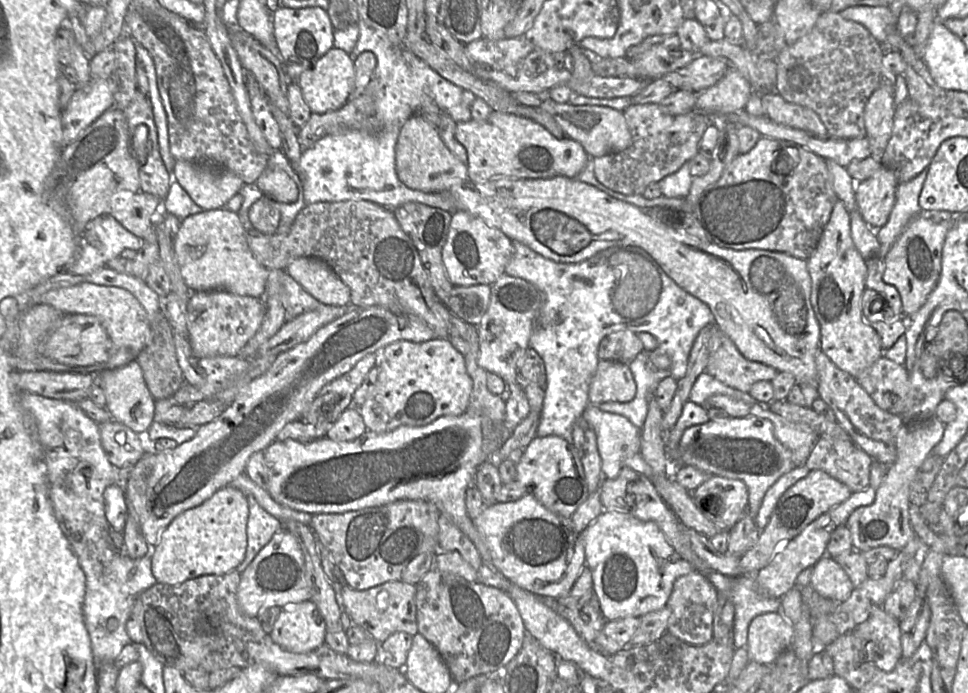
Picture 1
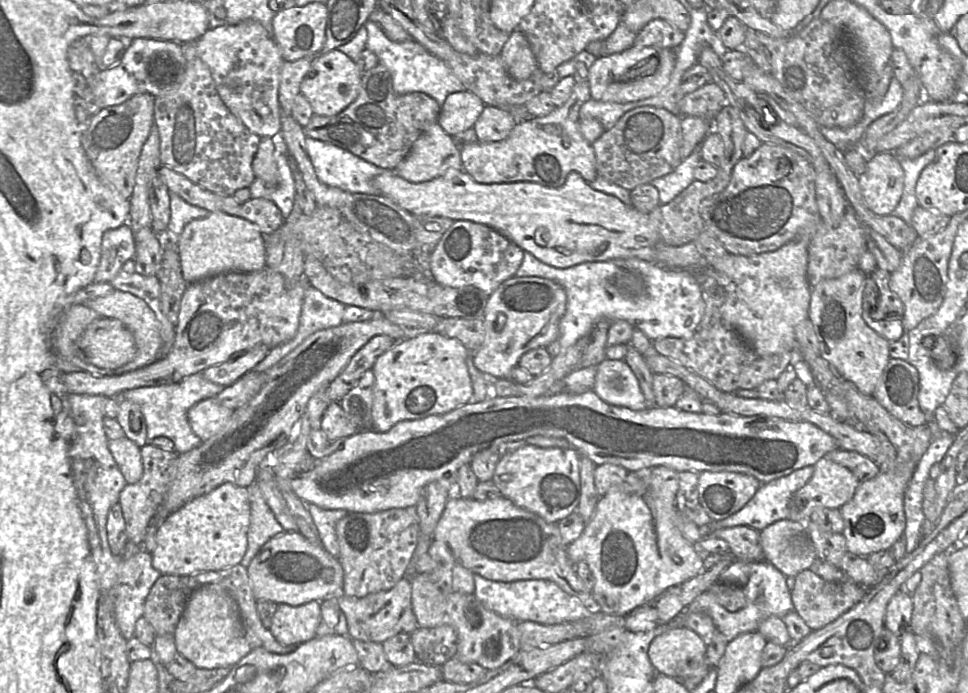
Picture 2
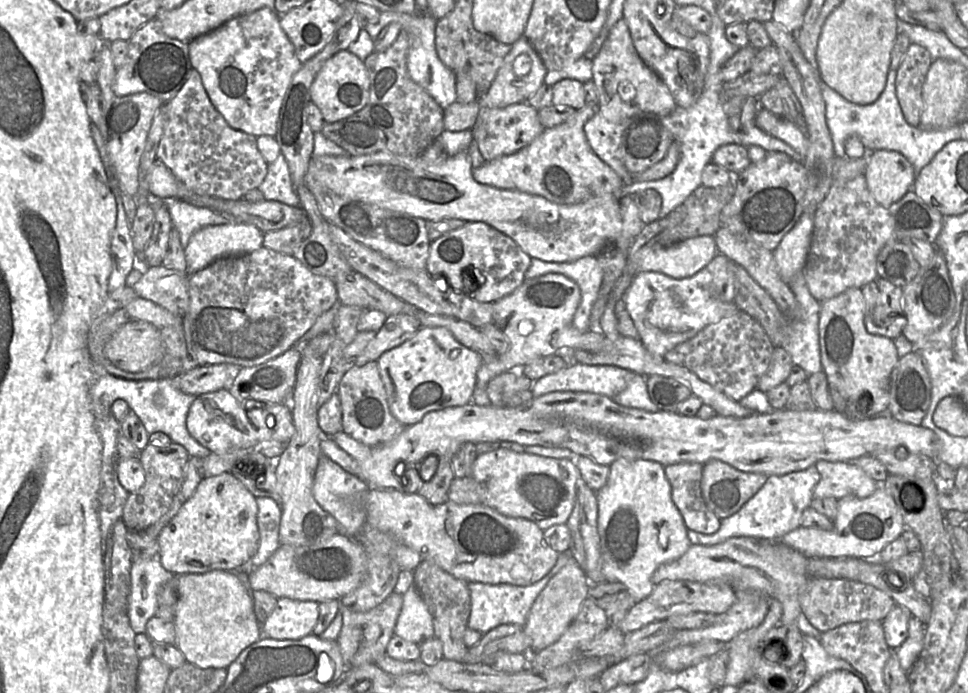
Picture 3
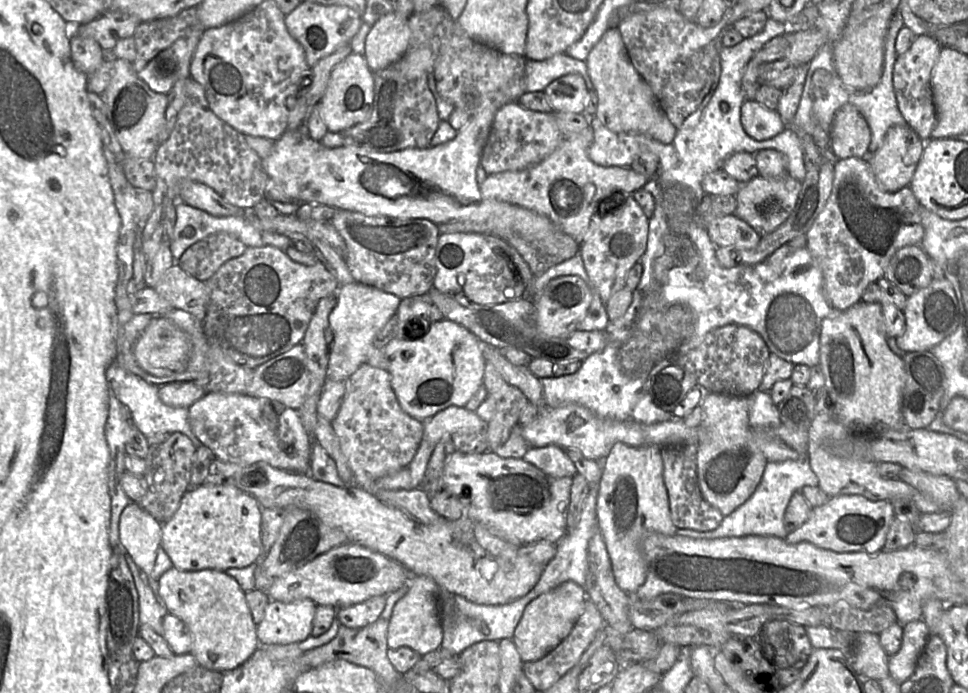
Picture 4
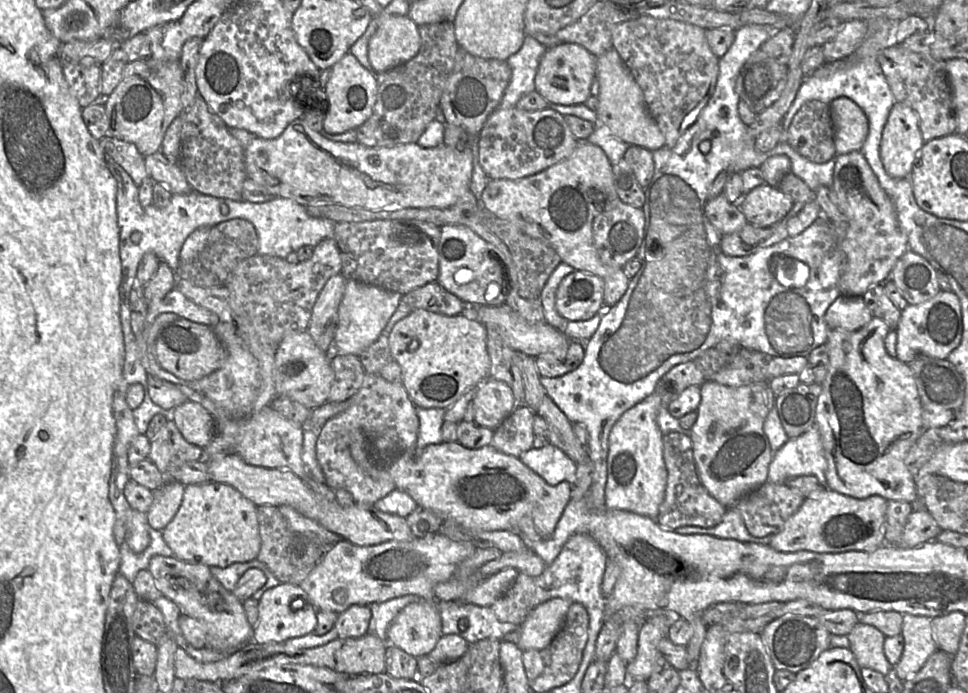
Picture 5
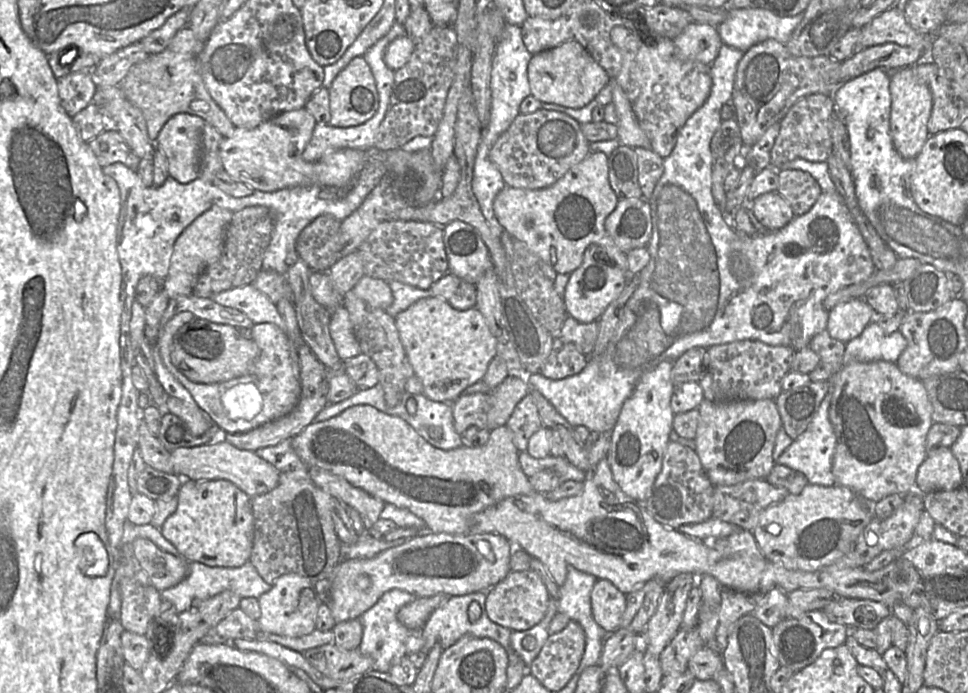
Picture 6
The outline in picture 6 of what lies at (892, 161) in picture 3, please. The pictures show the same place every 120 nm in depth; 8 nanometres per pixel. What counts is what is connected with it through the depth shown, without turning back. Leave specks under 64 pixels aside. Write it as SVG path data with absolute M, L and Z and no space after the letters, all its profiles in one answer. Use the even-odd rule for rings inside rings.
M906 66L891 73L890 134L896 151L905 159L914 159L921 152L930 134L928 121L933 99L926 83L915 75L913 66Z

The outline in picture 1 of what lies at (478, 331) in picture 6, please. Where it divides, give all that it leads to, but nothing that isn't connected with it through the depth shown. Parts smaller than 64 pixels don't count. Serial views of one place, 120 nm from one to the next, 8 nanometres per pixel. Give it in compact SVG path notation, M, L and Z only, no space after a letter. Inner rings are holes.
M446 338L421 342L399 340L385 346L378 354L379 375L365 403L359 408L369 431L386 433L399 426L425 426L446 415L458 416L466 412L473 382L466 370L463 356Z

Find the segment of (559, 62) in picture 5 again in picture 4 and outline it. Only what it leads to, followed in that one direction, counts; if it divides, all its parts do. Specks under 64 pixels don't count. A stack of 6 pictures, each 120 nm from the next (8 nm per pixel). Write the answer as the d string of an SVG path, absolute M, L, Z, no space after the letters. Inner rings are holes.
M579 74L561 76L544 89L554 111L573 113L584 113L588 91L585 80Z

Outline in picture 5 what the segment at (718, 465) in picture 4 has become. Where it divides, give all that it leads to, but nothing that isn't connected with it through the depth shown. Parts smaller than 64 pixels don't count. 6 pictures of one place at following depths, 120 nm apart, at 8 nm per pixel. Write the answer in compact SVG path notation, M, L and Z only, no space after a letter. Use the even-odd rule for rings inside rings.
M706 380L701 386L701 402L697 420L687 432L693 444L698 475L707 491L724 507L732 507L740 498L768 482L773 451L764 431L764 422L776 406L776 396L769 382L758 382L741 387L729 387Z

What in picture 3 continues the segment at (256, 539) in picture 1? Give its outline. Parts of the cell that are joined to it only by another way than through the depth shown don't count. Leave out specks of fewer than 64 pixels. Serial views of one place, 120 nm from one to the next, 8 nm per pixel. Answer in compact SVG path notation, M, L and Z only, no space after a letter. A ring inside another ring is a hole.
M257 497L256 503L258 507L257 526L259 542L256 554L241 567L242 569L246 569L247 573L267 562L280 546L280 505L269 497Z

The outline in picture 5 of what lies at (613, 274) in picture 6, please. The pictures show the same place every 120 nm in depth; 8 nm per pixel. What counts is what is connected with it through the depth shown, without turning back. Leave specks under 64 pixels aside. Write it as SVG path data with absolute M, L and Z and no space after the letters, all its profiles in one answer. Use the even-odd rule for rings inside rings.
M574 269L558 286L556 310L568 321L588 320L605 309L603 294L602 278Z

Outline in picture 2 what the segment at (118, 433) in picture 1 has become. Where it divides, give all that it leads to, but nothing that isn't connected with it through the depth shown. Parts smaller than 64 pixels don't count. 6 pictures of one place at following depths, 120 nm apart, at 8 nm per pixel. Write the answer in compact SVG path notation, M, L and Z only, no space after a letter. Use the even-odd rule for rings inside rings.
M126 436L109 439L108 448L126 483L137 483L143 474L141 448Z

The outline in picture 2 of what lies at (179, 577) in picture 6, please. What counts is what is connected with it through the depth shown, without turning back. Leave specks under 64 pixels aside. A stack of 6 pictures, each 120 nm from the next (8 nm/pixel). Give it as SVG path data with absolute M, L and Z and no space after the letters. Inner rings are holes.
M217 584L201 586L191 593L173 637L177 652L201 669L232 667L251 650L236 601Z

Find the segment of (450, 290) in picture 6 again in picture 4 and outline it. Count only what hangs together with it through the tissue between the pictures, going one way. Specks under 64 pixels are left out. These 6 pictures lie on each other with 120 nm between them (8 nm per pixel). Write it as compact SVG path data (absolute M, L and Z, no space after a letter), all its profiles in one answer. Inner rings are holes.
M427 293L401 299L395 316L397 323L391 338L400 339L420 338L433 322L444 318Z

